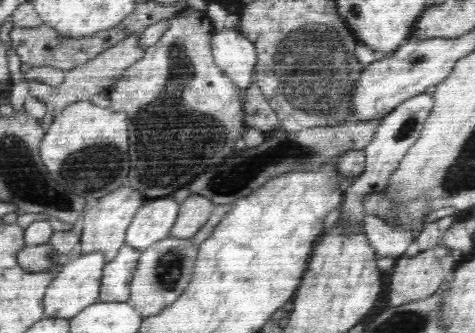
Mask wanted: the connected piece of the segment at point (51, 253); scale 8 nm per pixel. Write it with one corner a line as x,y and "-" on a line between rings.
48,241
42,245
24,246
18,252
18,263
30,272
52,270
55,277
69,259
68,256
67,253
58,253

